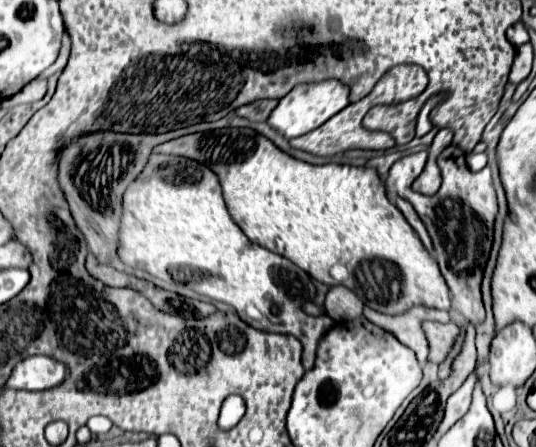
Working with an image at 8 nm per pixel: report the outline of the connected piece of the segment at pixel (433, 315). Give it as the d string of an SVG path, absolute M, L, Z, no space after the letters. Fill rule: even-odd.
M414 306L412 310L408 310L406 314L400 314L400 316L386 314L386 328L390 328L394 332L394 336L402 338L402 342L416 352L418 362L424 366L426 356L428 356L428 342L426 342L424 330L422 330L422 320L448 322L450 318L448 318L446 310L436 310L436 308L428 308L428 306Z

